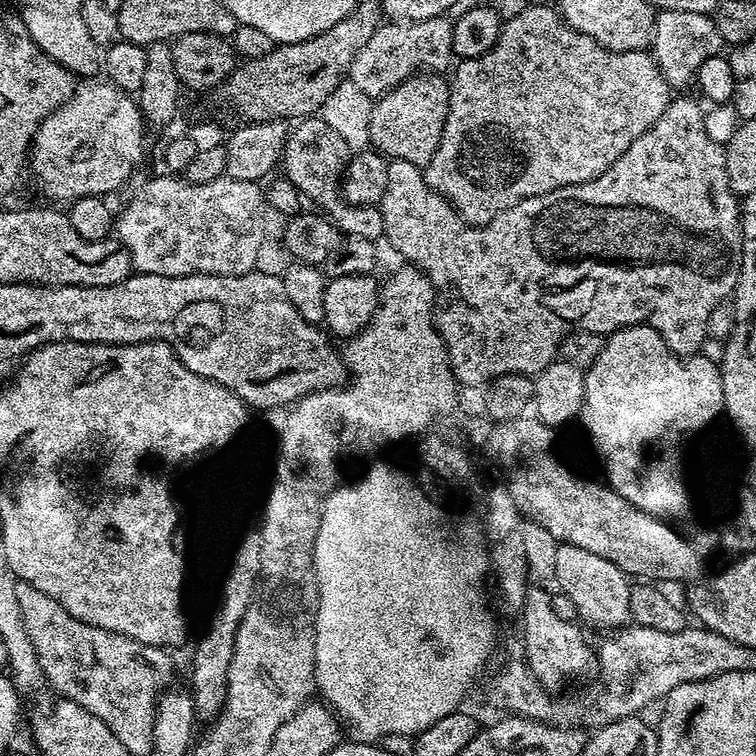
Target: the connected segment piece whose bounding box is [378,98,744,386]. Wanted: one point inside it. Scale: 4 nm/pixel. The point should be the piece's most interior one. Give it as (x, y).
(657, 240)

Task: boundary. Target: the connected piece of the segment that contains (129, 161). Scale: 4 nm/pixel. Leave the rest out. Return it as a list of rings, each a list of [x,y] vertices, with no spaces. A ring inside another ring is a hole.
[[[100,78],[77,83],[75,94],[43,120],[36,137],[32,139],[30,172],[32,168],[37,186],[56,200],[71,202],[83,196],[107,197],[108,192],[118,191],[131,178],[132,171],[143,162],[144,128],[146,121],[139,103],[129,93]]]

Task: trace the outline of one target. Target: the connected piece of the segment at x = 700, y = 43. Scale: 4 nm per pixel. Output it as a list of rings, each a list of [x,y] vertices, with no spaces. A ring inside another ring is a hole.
[[[660,10],[656,13],[656,29],[652,35],[650,51],[656,57],[656,64],[662,70],[666,82],[676,90],[683,84],[693,83],[698,66],[706,58],[721,55],[725,43],[718,34],[711,15],[686,10]]]

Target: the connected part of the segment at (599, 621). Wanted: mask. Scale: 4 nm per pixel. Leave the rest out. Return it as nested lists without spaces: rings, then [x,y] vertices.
[[[557,543],[554,554],[554,584],[570,602],[574,602],[576,615],[582,621],[593,624],[604,630],[619,630],[630,621],[630,590],[632,584],[629,577],[614,562],[606,558],[598,558],[598,554],[590,554],[582,546]]]

